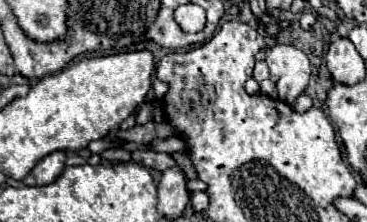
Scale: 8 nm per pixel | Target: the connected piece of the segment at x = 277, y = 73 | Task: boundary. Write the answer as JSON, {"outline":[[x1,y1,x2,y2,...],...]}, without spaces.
{"outline":[[274,45,266,51,266,63,270,67,270,79,278,89,278,97,292,105,308,87,312,73,308,57,292,45]]}

